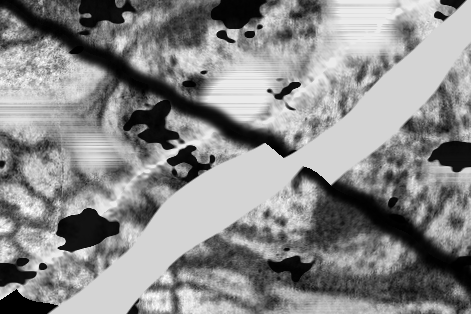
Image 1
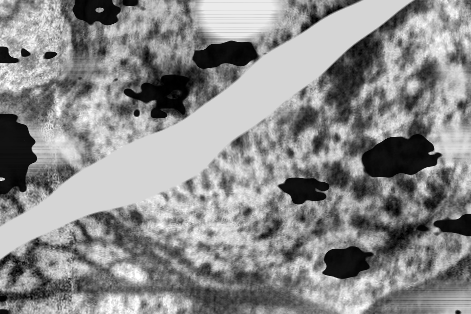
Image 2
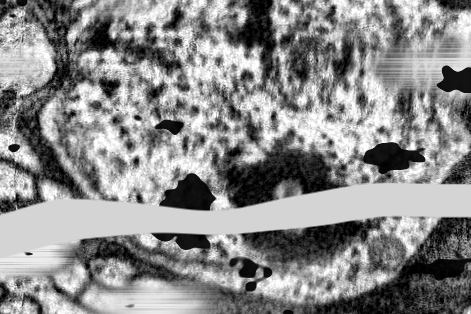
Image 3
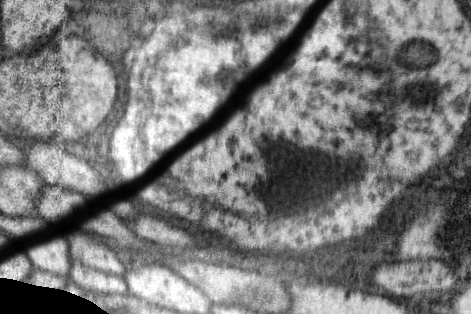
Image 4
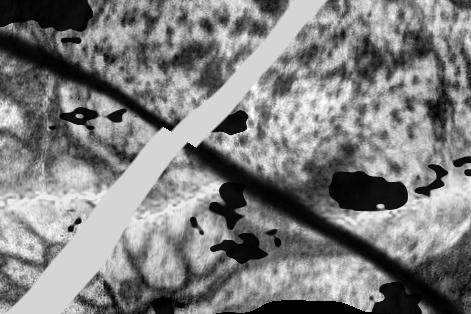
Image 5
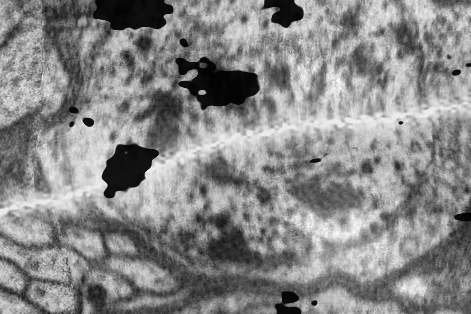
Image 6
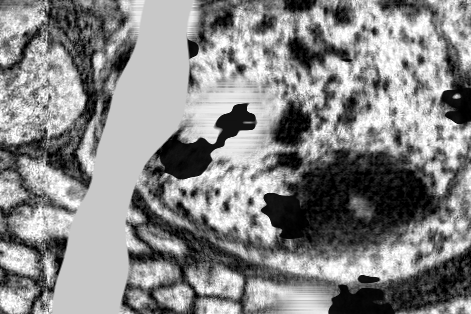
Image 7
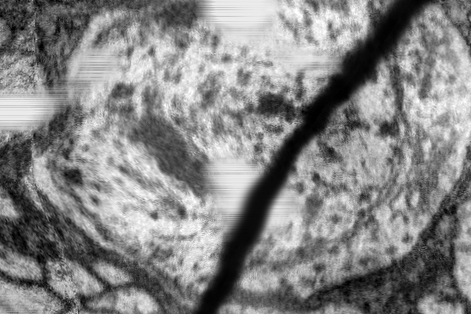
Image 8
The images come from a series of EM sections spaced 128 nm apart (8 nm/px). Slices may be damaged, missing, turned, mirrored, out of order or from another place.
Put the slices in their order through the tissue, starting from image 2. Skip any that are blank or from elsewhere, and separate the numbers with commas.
2, 8, 6, 5, 3, 7, 1, 4

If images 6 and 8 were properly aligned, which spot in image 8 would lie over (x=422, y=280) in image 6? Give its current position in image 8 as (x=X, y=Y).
(x=381, y=289)

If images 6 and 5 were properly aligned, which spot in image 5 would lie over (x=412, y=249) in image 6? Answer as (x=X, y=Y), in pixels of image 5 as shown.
(x=418, y=258)

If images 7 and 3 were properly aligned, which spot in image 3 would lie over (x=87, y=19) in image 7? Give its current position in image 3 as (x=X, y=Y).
(x=67, y=0)

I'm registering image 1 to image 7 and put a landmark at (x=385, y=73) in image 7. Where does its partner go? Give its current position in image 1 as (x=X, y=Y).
(x=349, y=72)

